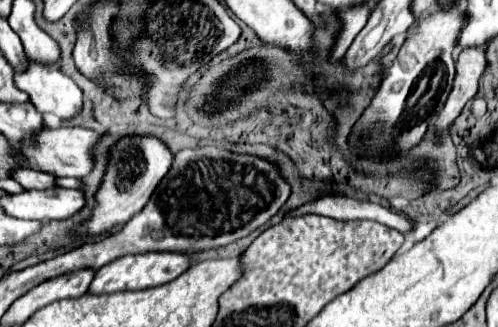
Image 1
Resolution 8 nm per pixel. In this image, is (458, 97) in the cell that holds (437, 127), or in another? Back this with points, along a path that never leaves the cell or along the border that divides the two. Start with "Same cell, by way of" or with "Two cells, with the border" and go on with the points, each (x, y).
Same cell, by way of (450, 112)

